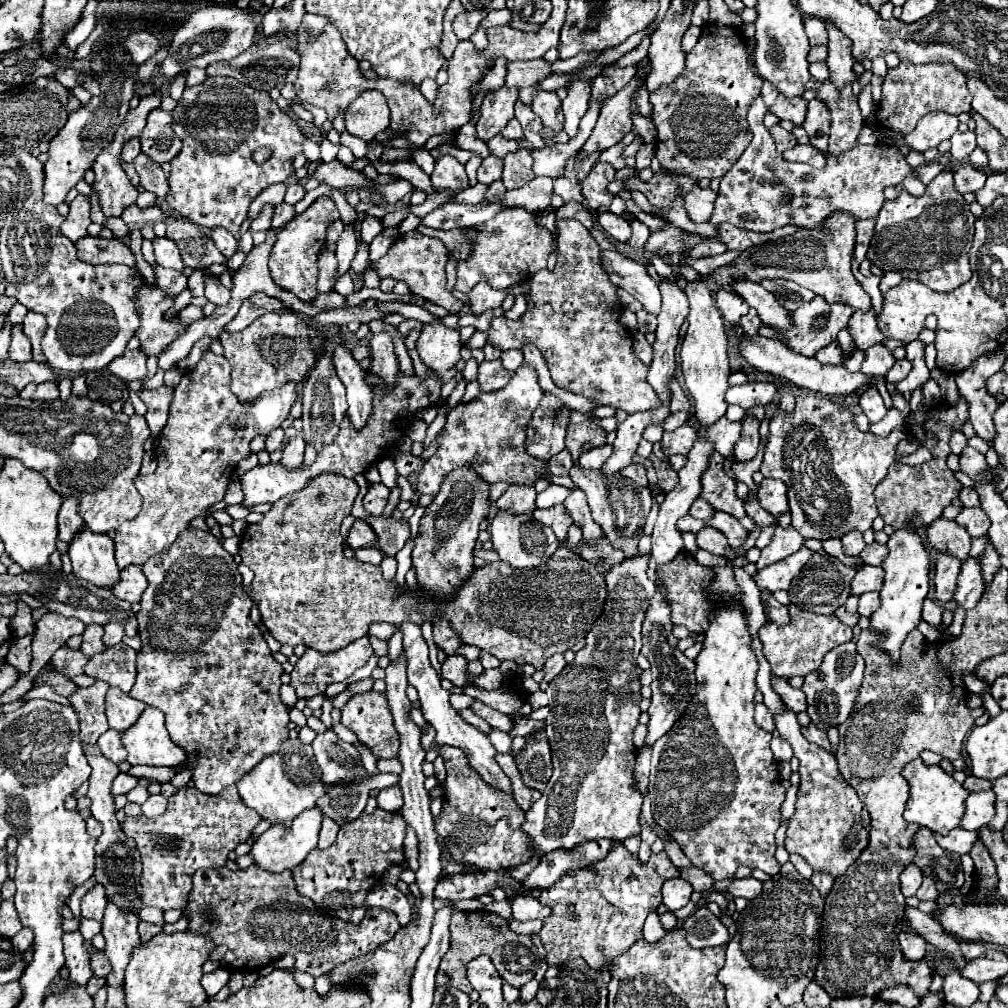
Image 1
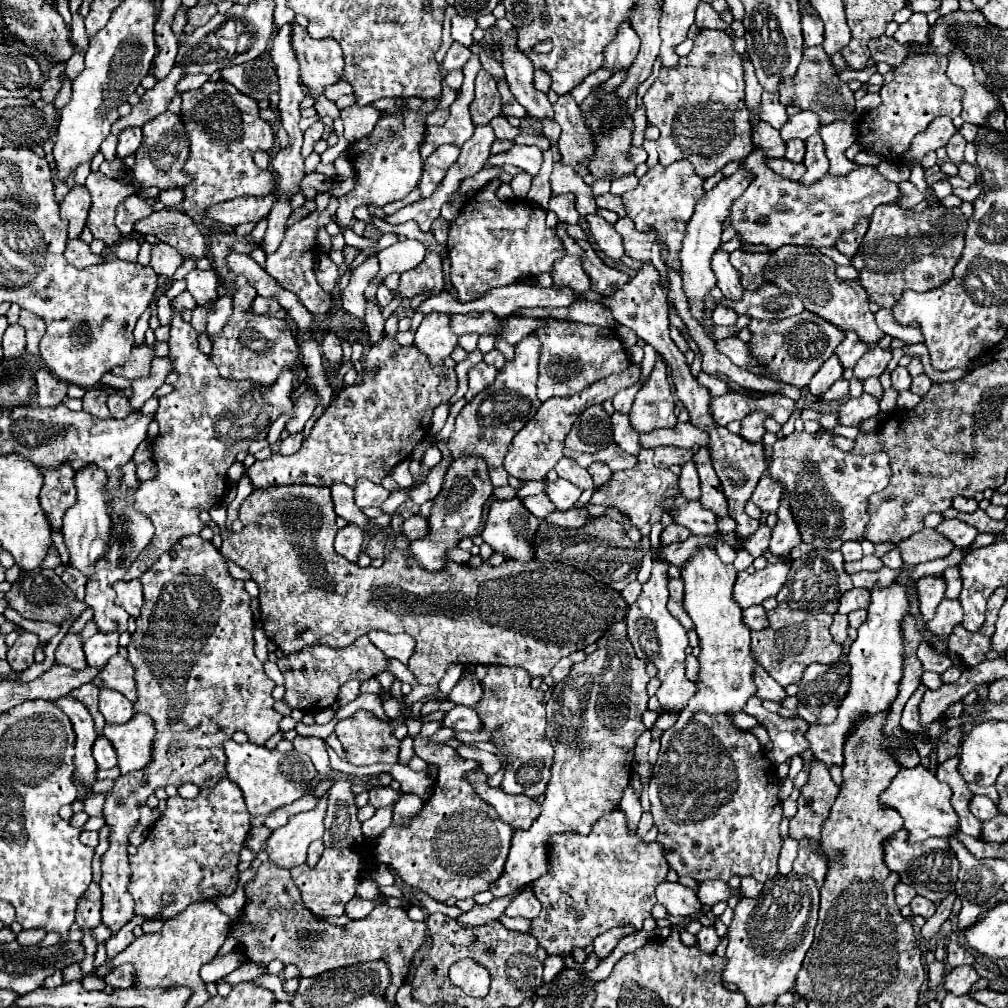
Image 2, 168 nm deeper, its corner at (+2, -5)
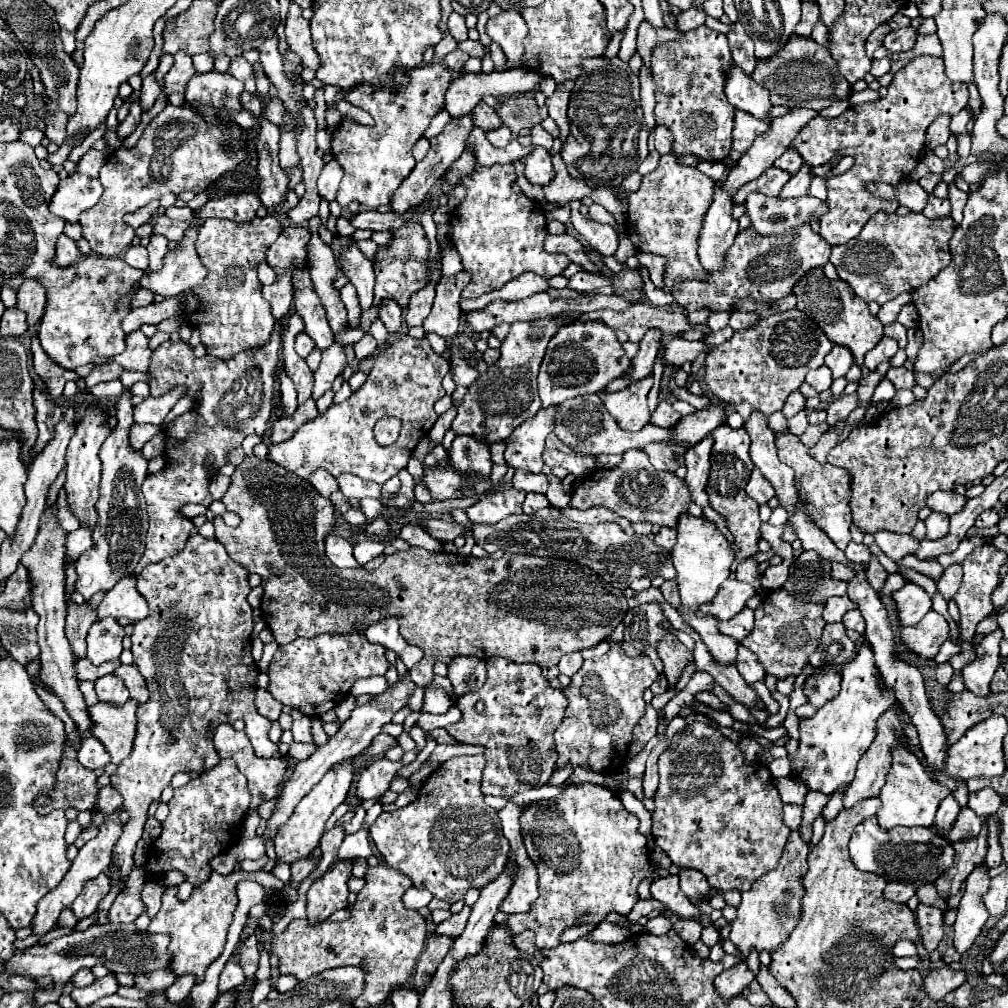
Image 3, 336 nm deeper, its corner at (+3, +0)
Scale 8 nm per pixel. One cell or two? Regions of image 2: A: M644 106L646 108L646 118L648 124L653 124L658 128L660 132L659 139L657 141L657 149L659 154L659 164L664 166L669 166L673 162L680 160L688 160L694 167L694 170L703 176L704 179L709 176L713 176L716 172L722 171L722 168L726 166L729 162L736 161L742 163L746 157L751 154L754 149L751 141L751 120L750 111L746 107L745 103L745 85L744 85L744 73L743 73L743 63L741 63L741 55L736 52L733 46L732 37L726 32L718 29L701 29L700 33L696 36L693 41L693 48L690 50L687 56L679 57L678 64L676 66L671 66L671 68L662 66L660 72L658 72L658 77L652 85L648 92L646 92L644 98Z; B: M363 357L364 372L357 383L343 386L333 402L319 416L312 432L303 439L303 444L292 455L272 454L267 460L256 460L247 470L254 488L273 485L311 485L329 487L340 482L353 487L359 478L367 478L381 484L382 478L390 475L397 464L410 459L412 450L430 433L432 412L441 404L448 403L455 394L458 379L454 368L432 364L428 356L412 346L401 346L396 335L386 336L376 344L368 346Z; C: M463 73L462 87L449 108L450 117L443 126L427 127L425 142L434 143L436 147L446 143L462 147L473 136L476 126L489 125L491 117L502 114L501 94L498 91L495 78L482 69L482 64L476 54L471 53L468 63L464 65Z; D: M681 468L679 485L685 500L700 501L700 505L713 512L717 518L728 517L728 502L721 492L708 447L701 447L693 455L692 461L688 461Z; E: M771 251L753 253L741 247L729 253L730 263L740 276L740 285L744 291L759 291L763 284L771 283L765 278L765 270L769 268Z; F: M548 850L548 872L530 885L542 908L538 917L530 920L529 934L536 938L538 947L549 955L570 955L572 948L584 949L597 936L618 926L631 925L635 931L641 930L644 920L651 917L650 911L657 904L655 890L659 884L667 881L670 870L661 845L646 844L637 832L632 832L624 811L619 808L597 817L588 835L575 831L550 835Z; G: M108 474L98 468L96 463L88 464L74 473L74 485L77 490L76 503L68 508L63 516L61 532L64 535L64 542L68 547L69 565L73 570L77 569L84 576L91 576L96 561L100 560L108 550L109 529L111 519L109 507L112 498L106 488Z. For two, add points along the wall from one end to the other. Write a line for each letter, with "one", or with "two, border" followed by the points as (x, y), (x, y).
A: one
B: one
C: two, border (481, 68), (475, 75), (474, 97), (468, 106), (469, 116), (474, 127)
D: two, border (692, 460), (698, 476), (699, 500)
E: one
F: one
G: one

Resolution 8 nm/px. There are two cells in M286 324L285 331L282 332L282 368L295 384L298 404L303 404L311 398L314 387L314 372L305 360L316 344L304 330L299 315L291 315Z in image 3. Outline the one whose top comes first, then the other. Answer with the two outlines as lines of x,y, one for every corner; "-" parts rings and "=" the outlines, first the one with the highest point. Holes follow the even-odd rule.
296,314
291,315
286,324
285,331
282,332
282,368
295,384
298,404
303,404
311,398
314,387
314,372
294,348
295,336
304,330
304,324
=
305,330
300,331
299,334
295,336
294,348
299,357
306,359
315,349
315,346
315,341
307,335

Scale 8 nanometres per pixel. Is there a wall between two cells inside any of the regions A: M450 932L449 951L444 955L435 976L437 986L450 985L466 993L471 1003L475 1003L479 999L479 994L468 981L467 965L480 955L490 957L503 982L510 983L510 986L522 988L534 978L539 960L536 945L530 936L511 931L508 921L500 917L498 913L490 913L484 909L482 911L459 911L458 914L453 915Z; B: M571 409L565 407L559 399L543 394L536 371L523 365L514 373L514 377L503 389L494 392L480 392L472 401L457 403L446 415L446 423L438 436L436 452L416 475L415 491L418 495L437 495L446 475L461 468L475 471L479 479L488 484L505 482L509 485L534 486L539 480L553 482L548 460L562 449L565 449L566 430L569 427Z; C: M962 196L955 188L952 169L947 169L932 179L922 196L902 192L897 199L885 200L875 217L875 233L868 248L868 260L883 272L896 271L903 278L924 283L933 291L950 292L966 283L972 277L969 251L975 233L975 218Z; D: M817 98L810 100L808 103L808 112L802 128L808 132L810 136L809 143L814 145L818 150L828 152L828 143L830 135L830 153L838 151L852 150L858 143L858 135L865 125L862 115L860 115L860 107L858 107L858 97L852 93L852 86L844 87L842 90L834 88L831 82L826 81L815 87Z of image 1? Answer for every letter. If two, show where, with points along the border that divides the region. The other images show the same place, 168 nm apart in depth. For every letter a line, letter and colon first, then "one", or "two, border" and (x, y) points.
A: one
B: two, border (543, 394), (533, 412), (532, 418), (525, 427), (525, 448), (539, 458), (547, 460)
C: one
D: two, border (817, 98), (820, 98), (829, 108), (830, 134)

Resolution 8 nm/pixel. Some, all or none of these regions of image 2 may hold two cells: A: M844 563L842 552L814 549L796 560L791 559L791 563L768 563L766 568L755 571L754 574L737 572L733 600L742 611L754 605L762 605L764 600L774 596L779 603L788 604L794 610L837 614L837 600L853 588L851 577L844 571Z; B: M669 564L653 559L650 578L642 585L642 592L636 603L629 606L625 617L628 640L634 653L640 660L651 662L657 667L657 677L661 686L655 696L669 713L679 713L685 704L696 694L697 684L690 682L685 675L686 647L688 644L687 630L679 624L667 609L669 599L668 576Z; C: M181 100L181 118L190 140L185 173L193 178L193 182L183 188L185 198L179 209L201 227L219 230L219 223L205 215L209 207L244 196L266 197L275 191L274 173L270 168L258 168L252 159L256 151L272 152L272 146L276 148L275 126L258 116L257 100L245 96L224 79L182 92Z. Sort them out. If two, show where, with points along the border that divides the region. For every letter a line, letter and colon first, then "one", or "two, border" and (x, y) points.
A: two, border (790, 563), (783, 585), (774, 596)
B: one
C: one

